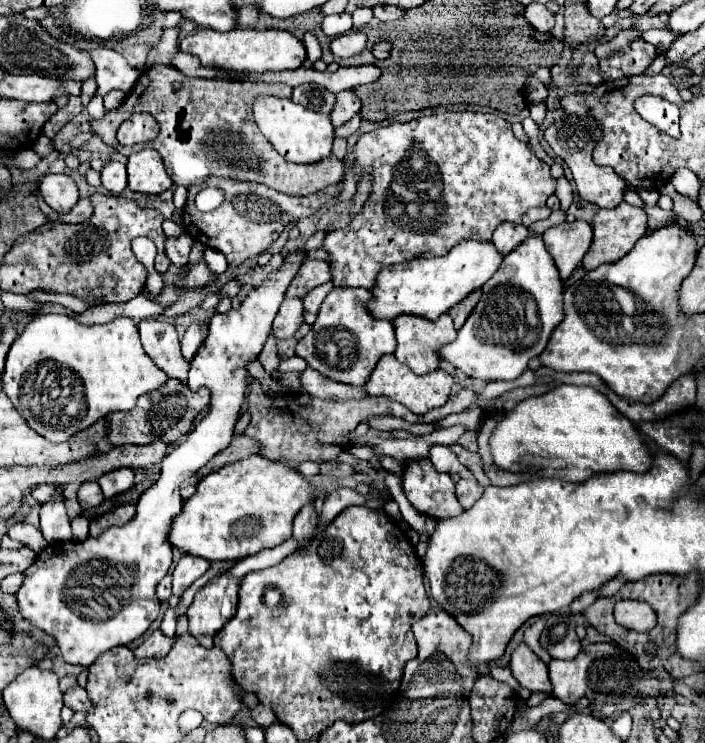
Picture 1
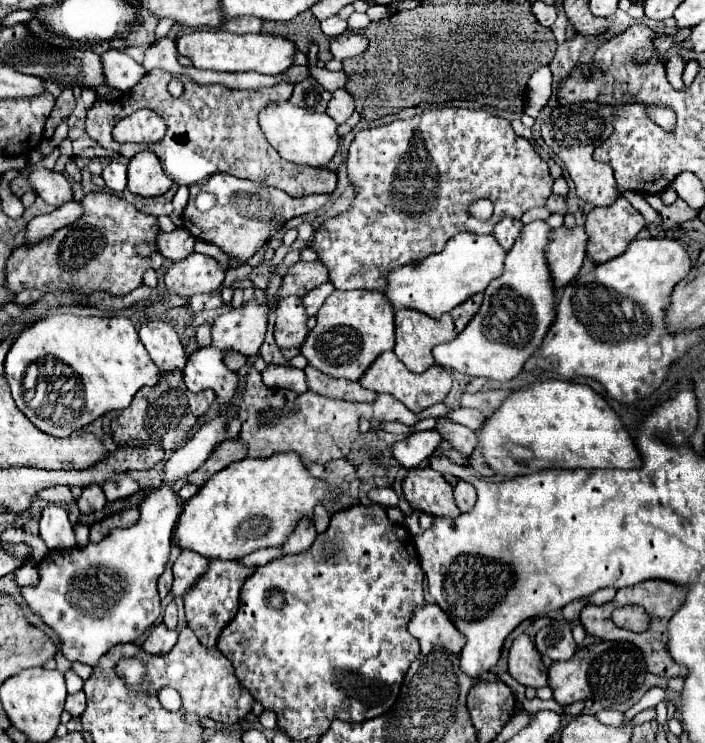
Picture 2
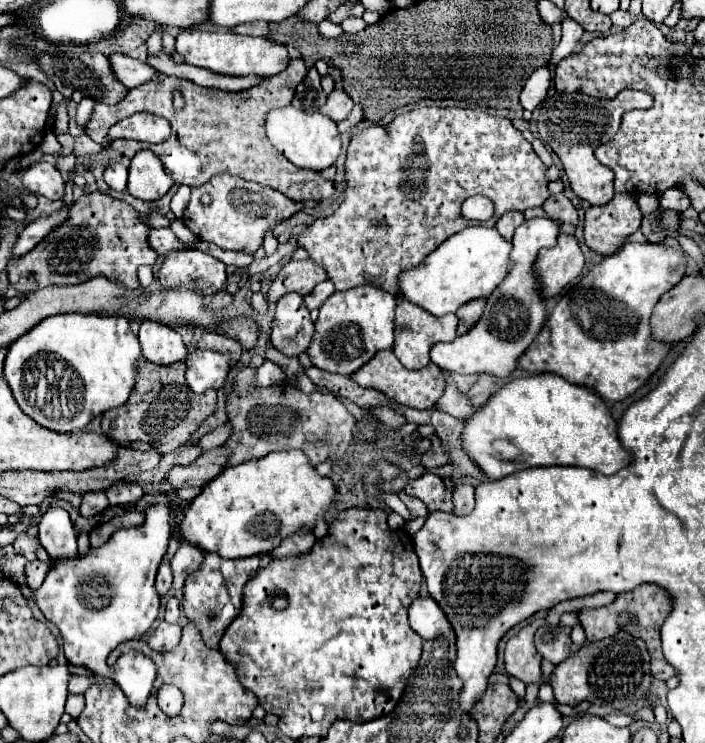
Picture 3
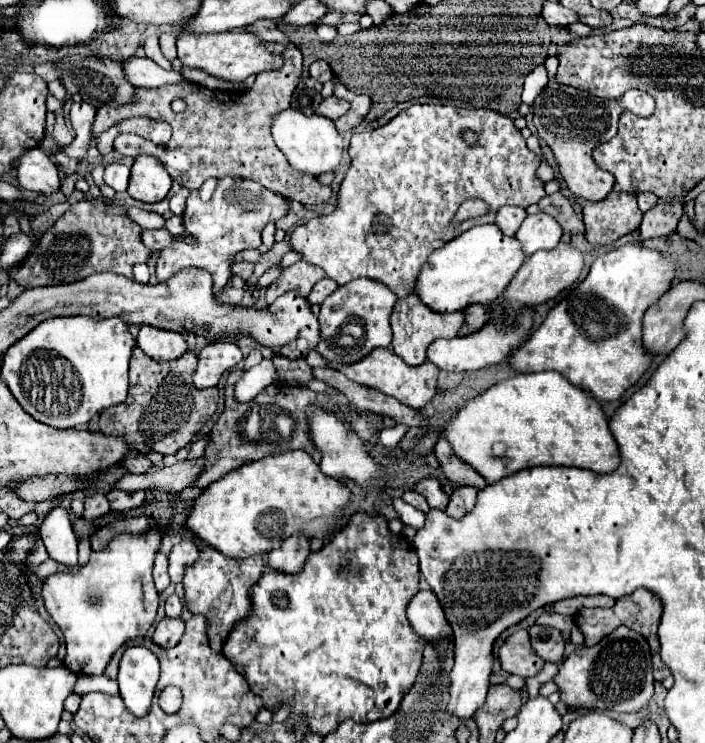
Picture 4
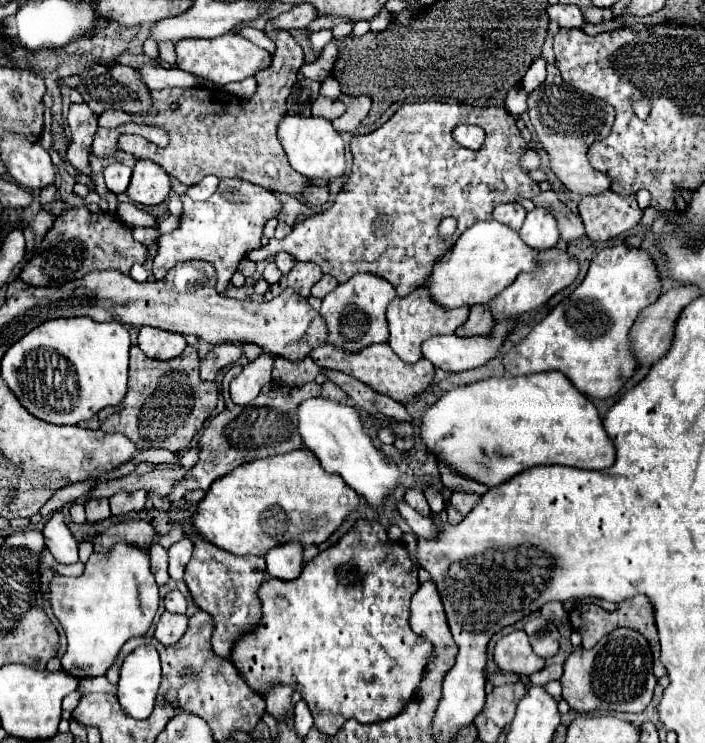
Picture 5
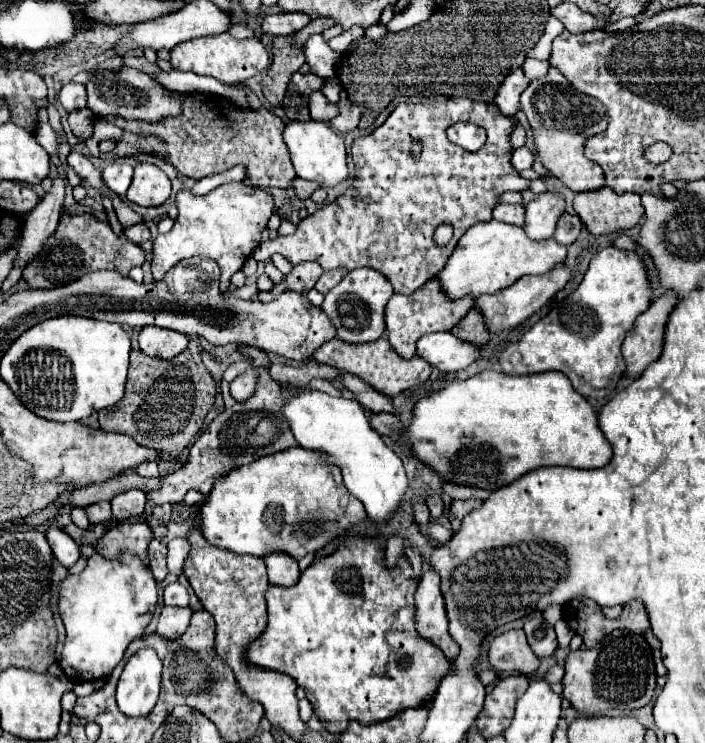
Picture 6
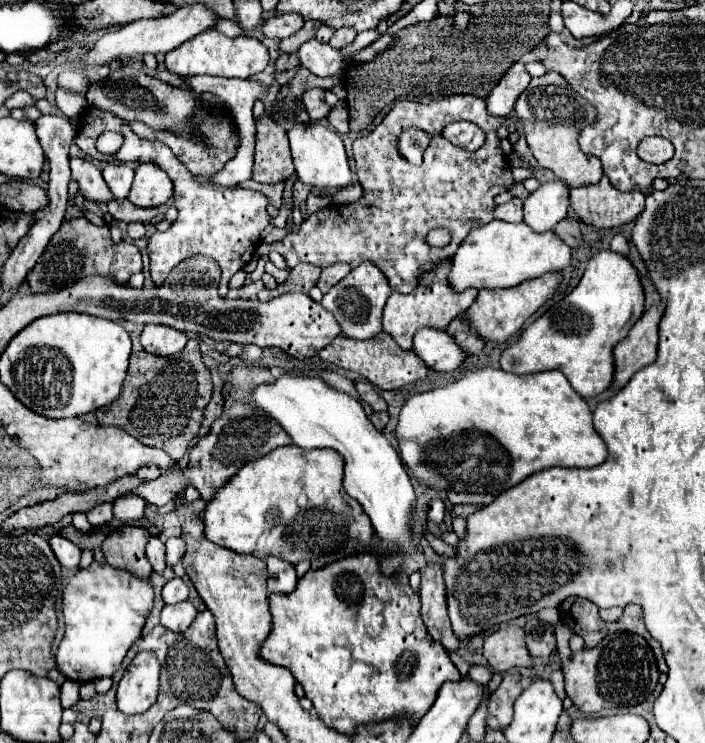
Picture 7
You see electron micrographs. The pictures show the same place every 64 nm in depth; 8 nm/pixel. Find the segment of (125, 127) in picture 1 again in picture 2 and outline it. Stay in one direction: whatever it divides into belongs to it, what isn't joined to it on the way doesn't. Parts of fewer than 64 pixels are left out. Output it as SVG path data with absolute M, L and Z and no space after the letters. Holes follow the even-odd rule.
M136 110L132 116L120 120L112 132L116 142L160 142L166 124L152 110Z

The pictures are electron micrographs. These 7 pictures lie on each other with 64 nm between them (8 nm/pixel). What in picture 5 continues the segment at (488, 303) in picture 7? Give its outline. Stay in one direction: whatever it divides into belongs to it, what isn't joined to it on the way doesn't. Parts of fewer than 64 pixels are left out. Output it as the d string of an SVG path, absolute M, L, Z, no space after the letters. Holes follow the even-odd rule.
M550 248L538 256L536 272L522 272L508 288L504 288L496 298L492 298L492 302L488 306L496 320L530 312L534 308L540 308L544 302L548 302L556 292L570 286L576 280L578 272L580 272L580 268L578 268L578 260L574 256L570 256L568 252L562 252L558 248Z

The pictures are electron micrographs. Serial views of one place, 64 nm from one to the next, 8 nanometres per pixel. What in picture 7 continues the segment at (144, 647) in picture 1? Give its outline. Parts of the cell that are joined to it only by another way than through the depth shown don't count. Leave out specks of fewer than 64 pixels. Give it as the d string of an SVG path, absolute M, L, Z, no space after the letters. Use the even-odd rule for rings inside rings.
M190 600L180 602L180 604L172 604L172 606L164 606L162 614L160 614L160 626L168 628L172 632L184 632L192 624L196 614L198 612Z

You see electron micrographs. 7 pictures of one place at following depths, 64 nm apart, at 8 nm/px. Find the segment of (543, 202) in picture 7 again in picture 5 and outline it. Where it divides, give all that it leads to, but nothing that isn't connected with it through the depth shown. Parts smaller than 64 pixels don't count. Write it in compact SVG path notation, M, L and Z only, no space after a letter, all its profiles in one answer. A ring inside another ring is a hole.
M536 208L536 210L528 212L528 216L526 216L526 220L524 220L518 234L534 250L554 248L558 244L558 240L560 240L556 220L544 208Z

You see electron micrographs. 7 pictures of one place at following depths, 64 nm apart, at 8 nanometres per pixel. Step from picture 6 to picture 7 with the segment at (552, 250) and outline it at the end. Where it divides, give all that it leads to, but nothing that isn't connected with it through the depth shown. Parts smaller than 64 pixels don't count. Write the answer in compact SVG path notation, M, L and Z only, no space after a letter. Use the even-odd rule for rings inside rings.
M492 220L480 228L474 228L460 244L452 258L452 268L448 272L448 284L454 292L464 292L468 288L510 288L524 280L538 278L546 272L560 272L570 264L570 248L554 234L536 234L524 222L510 224L502 220Z

